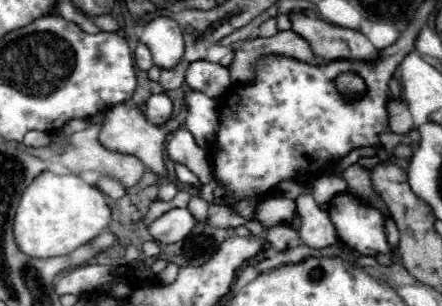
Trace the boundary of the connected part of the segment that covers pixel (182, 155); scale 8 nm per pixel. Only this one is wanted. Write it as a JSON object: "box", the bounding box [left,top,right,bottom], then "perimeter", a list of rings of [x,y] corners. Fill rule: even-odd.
{"box":[167,126,213,184],"perimeter":[[[185,126],[173,130],[171,140],[167,144],[167,154],[173,162],[189,166],[193,174],[201,180],[201,184],[209,184],[213,180],[213,166],[207,150],[195,144],[193,134]]]}

